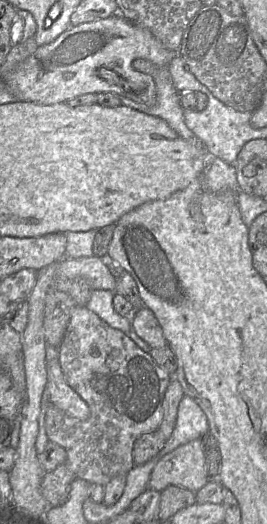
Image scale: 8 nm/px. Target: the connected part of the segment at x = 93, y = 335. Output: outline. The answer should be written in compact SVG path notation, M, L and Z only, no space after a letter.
M75 306L72 310L58 355L66 383L86 402L90 413L86 420L80 421L51 404L45 414L46 435L65 449L66 464L77 478L105 486L112 478L126 475L135 466L132 450L136 439L159 428L163 419L162 404L172 376L127 334L109 326L86 306Z

